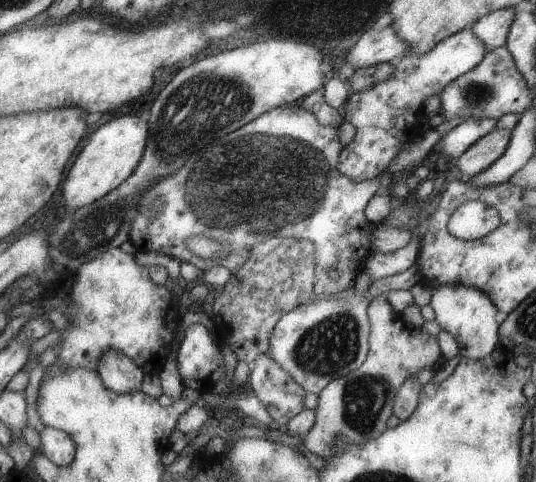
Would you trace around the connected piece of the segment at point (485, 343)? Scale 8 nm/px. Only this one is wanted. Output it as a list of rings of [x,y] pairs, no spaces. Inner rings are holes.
[[[440,284],[433,288],[430,306],[441,330],[450,332],[460,346],[460,355],[472,360],[482,360],[501,346],[499,335],[501,315],[494,303],[480,288],[464,284]]]

